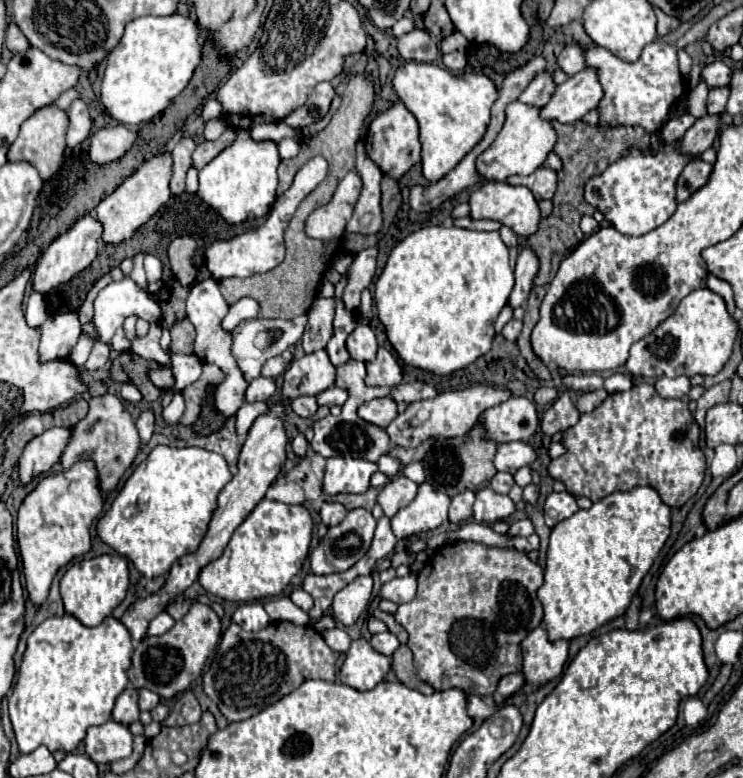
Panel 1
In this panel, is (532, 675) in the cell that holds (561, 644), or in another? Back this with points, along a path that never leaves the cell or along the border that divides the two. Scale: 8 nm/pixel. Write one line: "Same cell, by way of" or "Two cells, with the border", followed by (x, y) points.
Same cell, by way of (550, 673)

